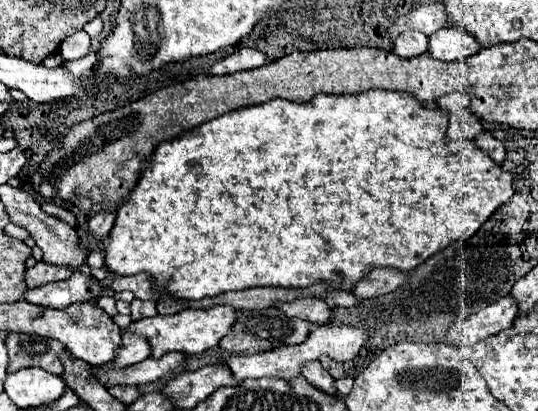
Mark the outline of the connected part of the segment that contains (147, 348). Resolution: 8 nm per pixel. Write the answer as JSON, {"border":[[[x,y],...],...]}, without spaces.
{"border":[[[125,332],[121,338],[123,338],[123,348],[119,350],[117,362],[109,362],[103,368],[125,368],[151,356],[151,344],[145,336],[139,336],[135,332]]]}

